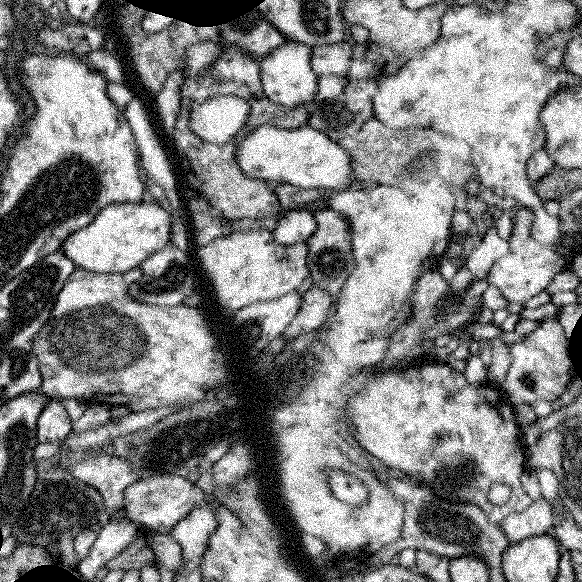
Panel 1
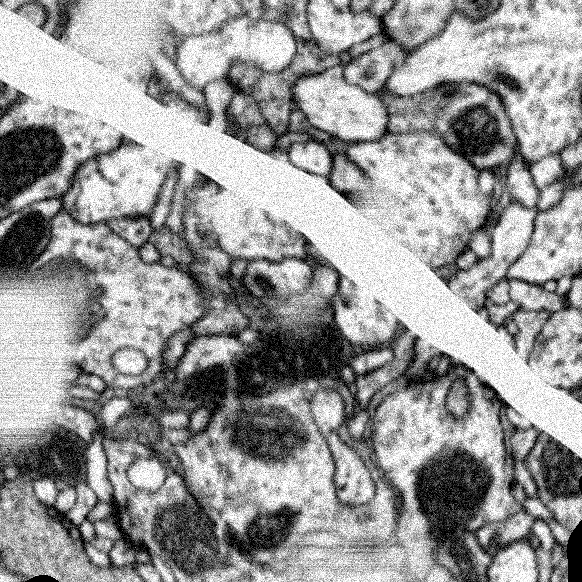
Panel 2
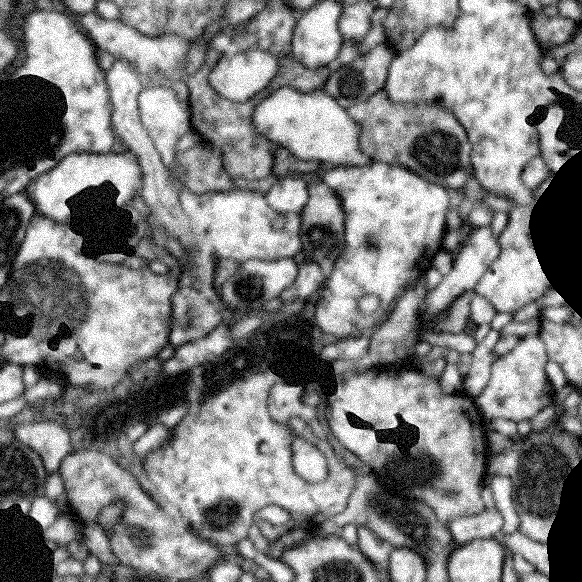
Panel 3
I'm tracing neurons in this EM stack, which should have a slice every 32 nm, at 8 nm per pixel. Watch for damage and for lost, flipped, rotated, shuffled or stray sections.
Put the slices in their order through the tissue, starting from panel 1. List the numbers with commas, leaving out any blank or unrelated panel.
1, 3, 2

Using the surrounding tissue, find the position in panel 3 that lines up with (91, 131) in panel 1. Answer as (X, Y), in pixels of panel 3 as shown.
(69, 83)

